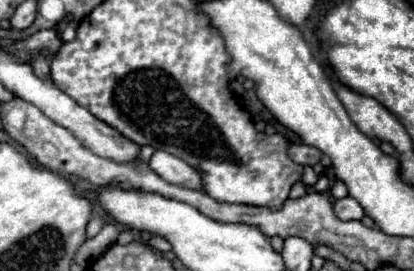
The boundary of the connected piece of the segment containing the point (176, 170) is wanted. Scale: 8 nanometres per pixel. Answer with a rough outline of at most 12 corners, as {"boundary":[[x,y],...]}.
{"boundary":[[156,150],[148,166],[184,188],[204,190],[200,174],[178,156]]}

